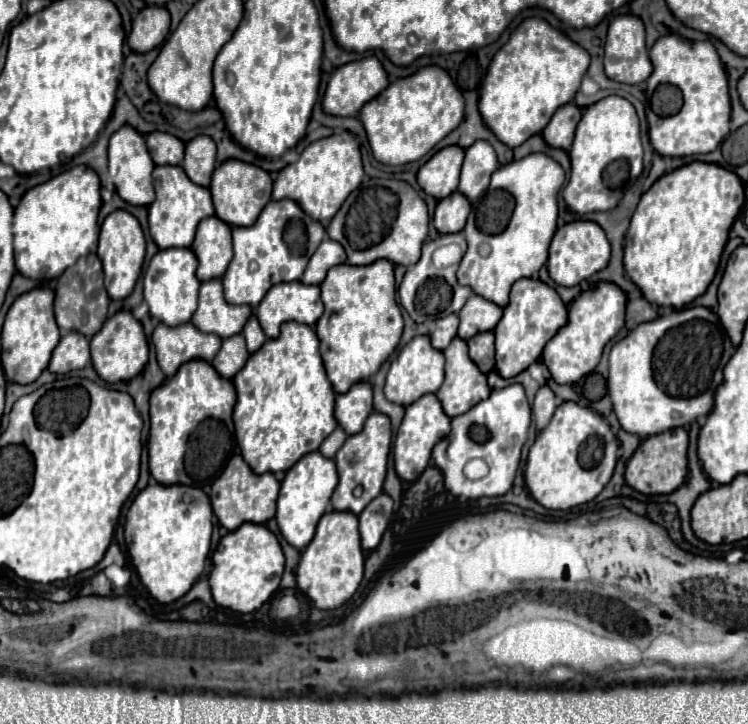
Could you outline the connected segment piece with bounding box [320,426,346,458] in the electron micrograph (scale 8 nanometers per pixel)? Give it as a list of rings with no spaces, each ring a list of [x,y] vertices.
[[[338,426],[338,428],[322,442],[320,452],[322,452],[326,458],[334,458],[336,452],[338,452],[338,448],[344,444],[344,440],[346,440],[346,432]]]

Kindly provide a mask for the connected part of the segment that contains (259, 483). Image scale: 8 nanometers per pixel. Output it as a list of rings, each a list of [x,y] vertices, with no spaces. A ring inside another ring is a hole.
[[[236,454],[228,460],[224,472],[212,484],[210,500],[212,500],[212,508],[214,508],[214,514],[218,516],[220,524],[228,530],[236,530],[244,522],[264,524],[266,520],[270,520],[276,512],[278,490],[280,490],[280,482],[276,480],[276,476],[272,472],[254,474],[250,470],[250,466],[242,460],[242,456]]]

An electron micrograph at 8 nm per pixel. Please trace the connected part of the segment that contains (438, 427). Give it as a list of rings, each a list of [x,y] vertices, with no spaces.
[[[426,394],[418,398],[414,404],[410,404],[406,408],[406,416],[394,440],[394,466],[398,476],[406,482],[414,482],[422,474],[422,470],[430,464],[432,448],[448,434],[450,434],[450,418],[442,410],[442,404],[436,398],[436,394]]]

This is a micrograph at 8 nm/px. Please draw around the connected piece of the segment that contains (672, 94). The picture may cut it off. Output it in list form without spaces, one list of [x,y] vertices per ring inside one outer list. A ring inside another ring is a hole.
[[[676,34],[662,36],[652,46],[650,60],[654,72],[650,74],[648,82],[660,84],[652,95],[647,95],[645,91],[648,98],[652,96],[650,106],[658,114],[658,116],[648,114],[652,148],[660,156],[690,156],[716,150],[730,130],[731,105],[728,96],[728,76],[712,42],[710,40],[692,42]],[[672,84],[676,84],[678,88]],[[682,94],[684,94],[684,106],[682,106]]]

